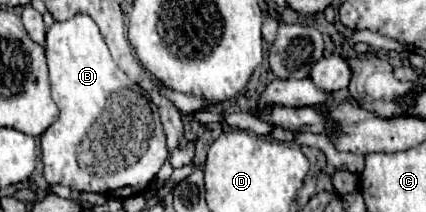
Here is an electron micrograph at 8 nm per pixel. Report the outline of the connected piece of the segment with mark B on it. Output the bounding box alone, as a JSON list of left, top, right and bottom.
[41,16,167,196]

